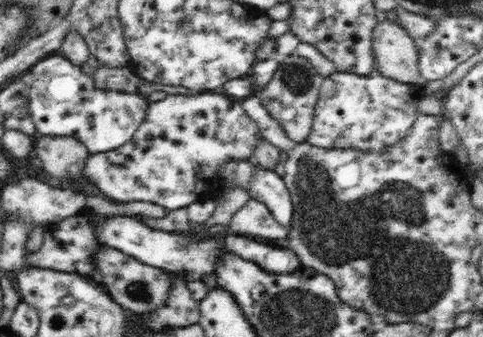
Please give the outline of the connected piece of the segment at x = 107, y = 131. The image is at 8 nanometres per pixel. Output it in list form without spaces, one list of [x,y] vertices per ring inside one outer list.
[[[51,54],[37,61],[21,76],[21,80],[27,85],[28,112],[35,123],[36,131],[43,136],[59,134],[74,137],[89,149],[91,155],[115,150],[127,144],[146,115],[147,102],[143,98],[119,91],[103,91],[94,82],[93,77],[85,75],[80,67],[59,55]]]

